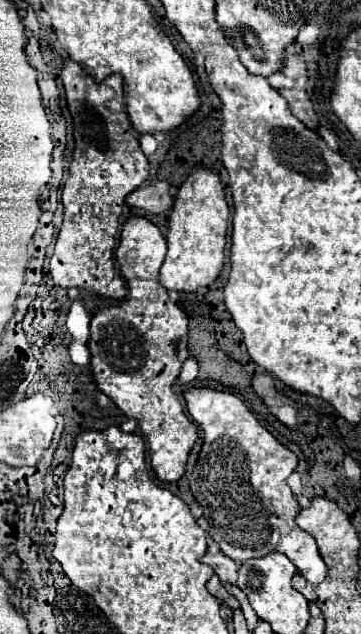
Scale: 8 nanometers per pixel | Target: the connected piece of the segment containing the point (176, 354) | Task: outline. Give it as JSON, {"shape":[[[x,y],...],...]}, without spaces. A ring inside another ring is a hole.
{"shape":[[[133,215],[125,221],[121,231],[121,275],[129,283],[129,299],[121,299],[115,305],[97,309],[89,325],[89,353],[91,371],[97,387],[131,419],[137,419],[143,435],[149,441],[151,465],[161,481],[177,481],[185,473],[185,463],[193,443],[197,441],[197,427],[185,415],[185,409],[175,395],[175,381],[181,371],[181,363],[187,359],[187,315],[169,299],[167,289],[159,283],[159,269],[165,261],[165,237],[161,231],[141,215]]]}

